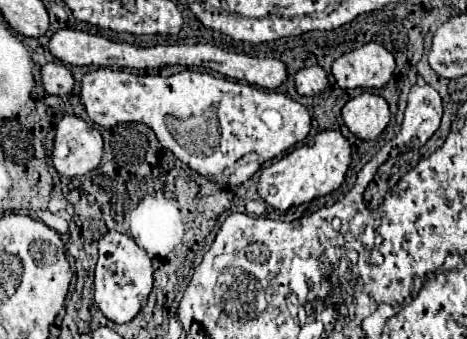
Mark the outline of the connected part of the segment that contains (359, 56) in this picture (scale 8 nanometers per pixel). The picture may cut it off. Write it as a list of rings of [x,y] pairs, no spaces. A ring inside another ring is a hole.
[[[367,42],[333,62],[333,78],[339,88],[381,88],[395,70],[395,58],[377,42]]]

